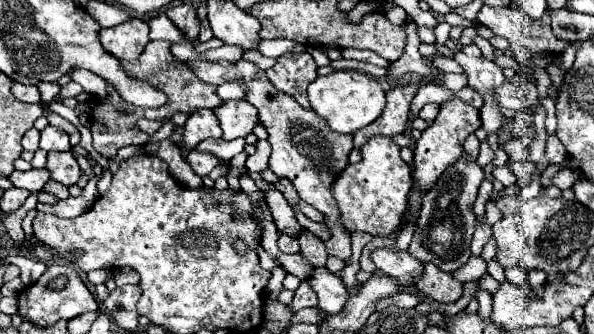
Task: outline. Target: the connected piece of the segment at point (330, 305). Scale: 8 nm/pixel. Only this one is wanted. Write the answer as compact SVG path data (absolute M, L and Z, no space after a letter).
M313 268L309 284L317 292L319 308L323 312L327 312L331 316L343 312L343 308L349 300L349 292L337 274L329 272L327 268Z

